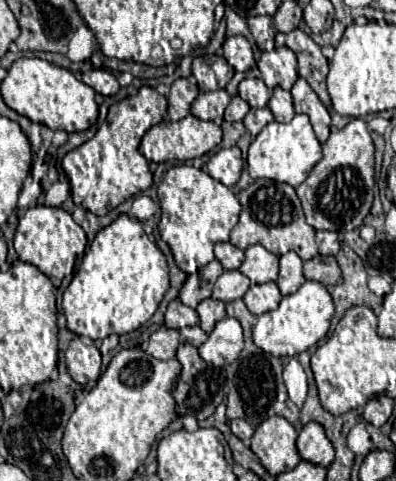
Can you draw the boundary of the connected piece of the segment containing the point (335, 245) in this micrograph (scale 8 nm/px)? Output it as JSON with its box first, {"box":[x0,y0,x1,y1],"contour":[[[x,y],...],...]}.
{"box":[316,231,340,255],"contour":[[[316,231],[316,243],[320,247],[320,255],[336,255],[340,249],[336,231]]]}

